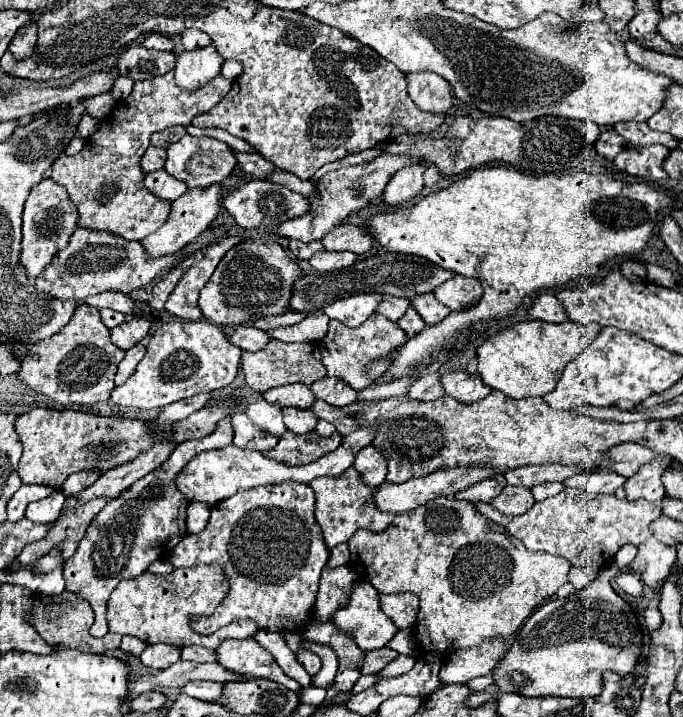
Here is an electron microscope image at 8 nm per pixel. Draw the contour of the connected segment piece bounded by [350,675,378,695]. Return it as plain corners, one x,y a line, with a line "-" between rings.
362,675
362,677
356,681
356,685
352,687
352,693
350,693
350,695
360,693
360,691
364,691
364,689
372,687
376,681
378,681
378,675

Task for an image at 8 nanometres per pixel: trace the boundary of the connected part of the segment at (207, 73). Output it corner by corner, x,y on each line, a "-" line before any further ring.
214,45
200,47
194,51
182,51
176,57
176,83
182,89
194,91
220,75
224,57
218,53

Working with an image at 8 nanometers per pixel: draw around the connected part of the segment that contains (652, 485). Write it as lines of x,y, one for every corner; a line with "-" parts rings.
654,459
650,463
642,465
624,483
624,489
628,493
628,499
660,501
662,495
666,495
666,491
662,487
662,471
664,471
664,465
662,465
660,459

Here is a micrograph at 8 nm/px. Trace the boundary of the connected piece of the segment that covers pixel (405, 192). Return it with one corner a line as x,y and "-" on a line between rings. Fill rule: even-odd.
412,163
396,171
384,189
384,203
404,205
412,197
416,197
424,187
424,171
426,171
424,163

